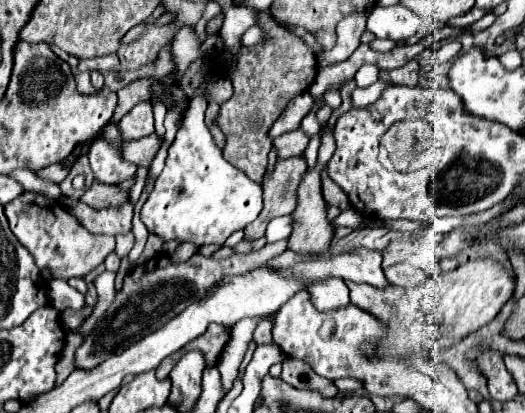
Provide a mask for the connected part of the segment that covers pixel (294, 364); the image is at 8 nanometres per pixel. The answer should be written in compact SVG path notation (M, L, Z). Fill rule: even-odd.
M286 357L282 361L282 375L280 377L284 381L292 383L292 387L298 387L298 389L316 389L316 391L320 391L326 397L338 395L338 389L328 379L316 375L314 369L302 359Z

